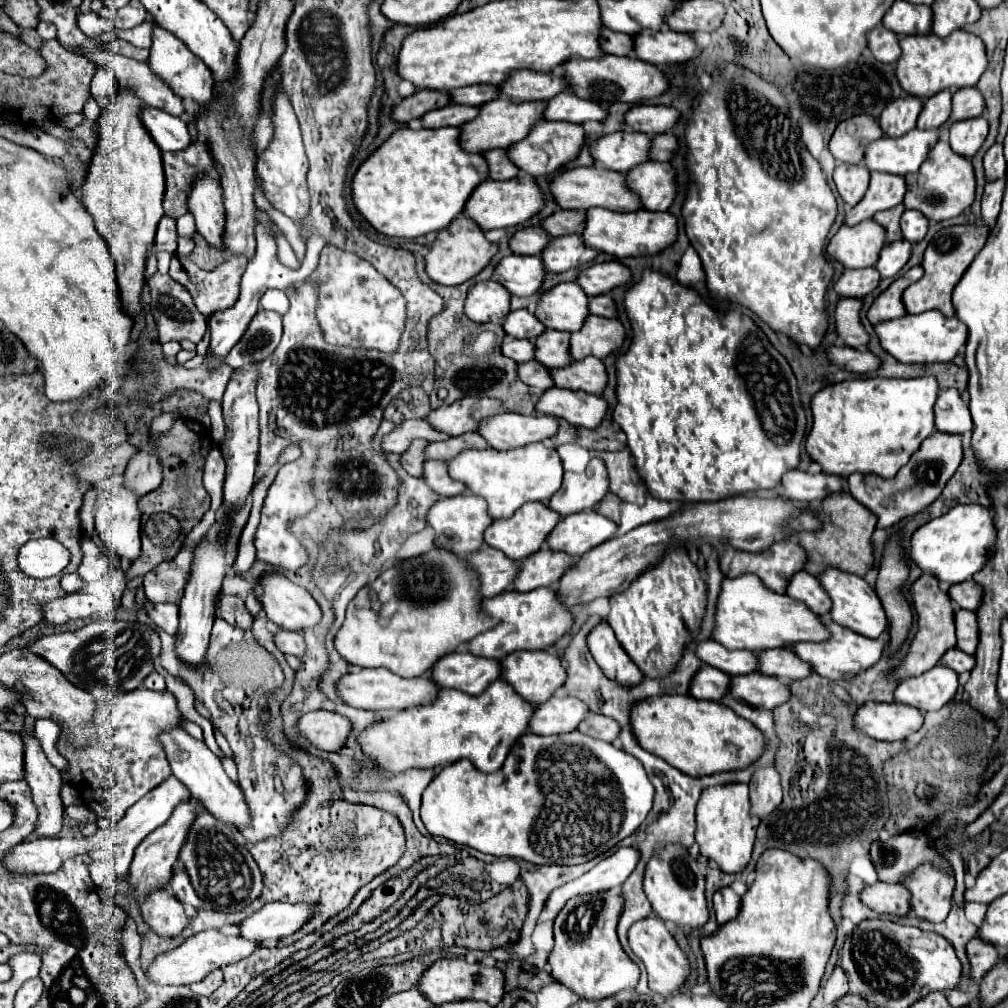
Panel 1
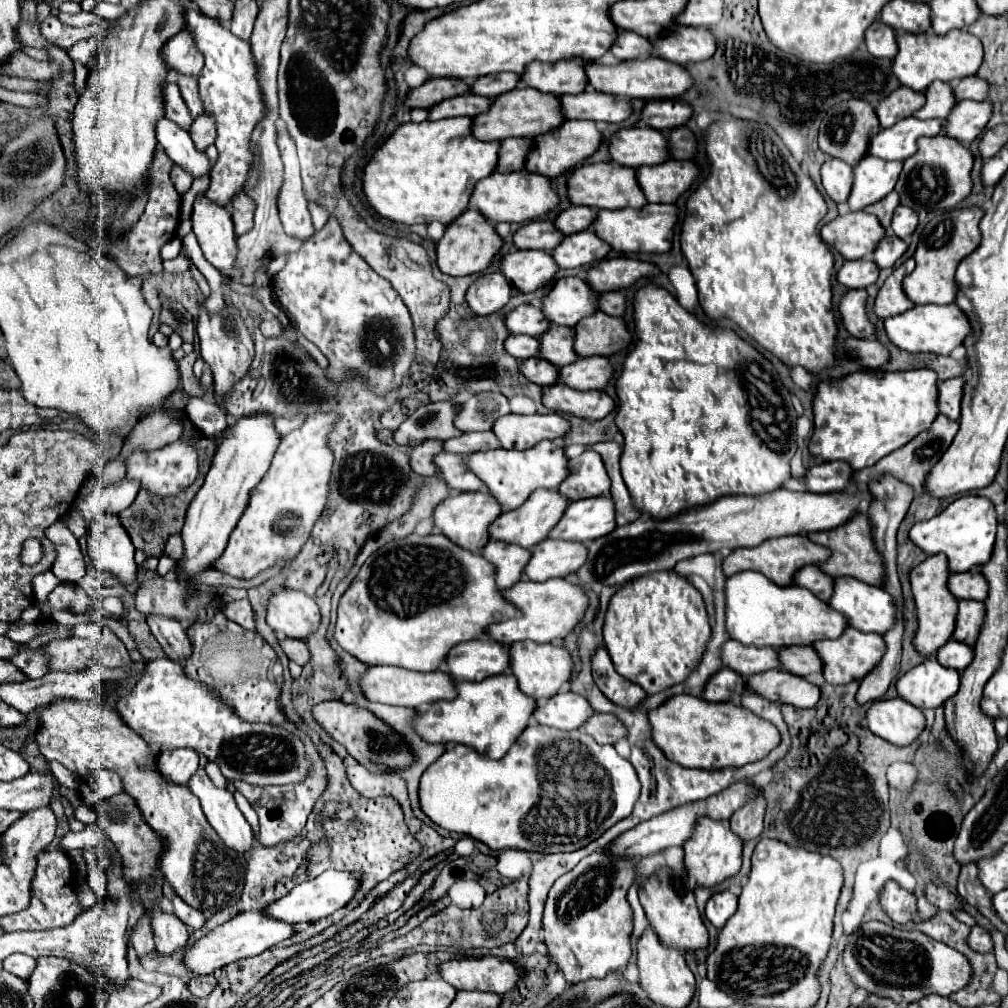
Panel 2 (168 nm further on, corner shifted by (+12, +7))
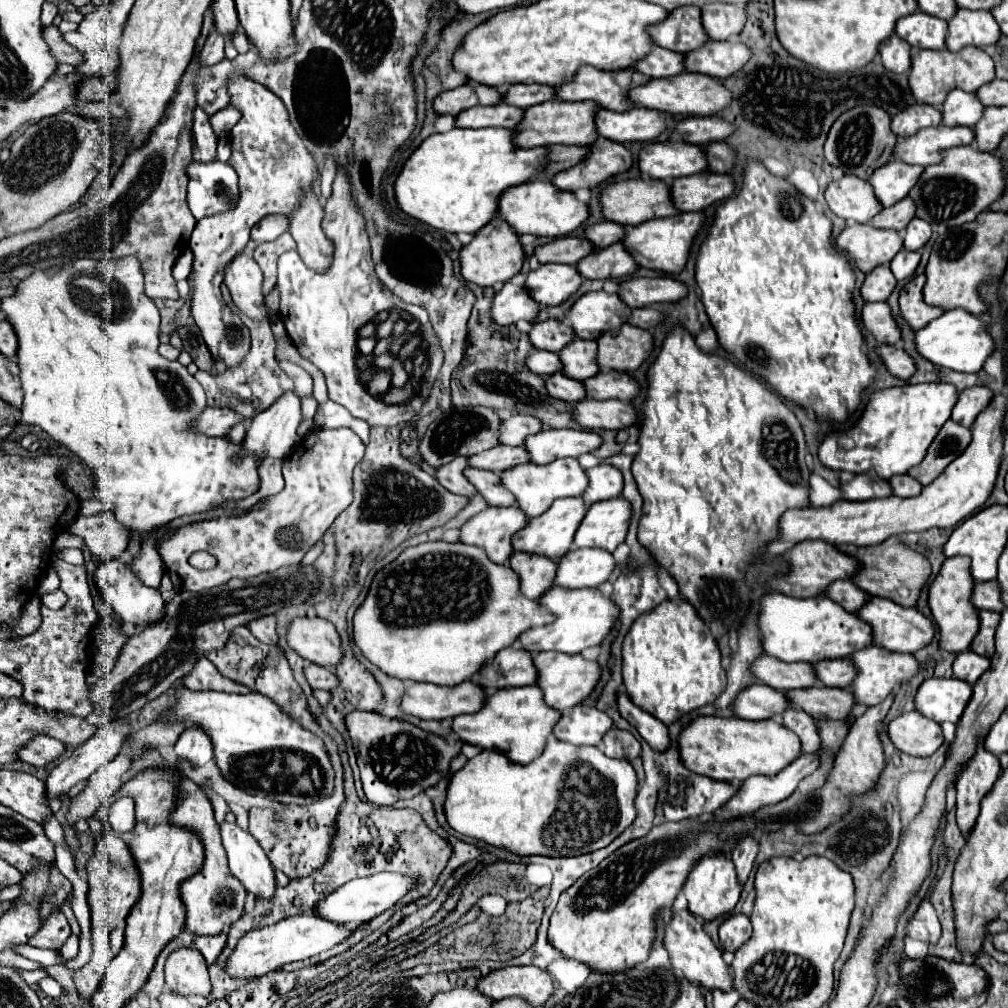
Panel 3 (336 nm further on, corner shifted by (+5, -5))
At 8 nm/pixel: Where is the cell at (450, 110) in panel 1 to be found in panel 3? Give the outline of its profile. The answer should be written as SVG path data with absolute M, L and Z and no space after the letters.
M497 103L491 107L477 105L459 113L455 117L455 125L473 127L473 129L479 129L479 127L509 127L511 129L521 121L521 117L523 117L523 109L511 107L505 103Z

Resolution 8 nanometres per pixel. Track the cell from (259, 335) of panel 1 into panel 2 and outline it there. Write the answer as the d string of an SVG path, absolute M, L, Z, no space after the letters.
M278 317L272 319L272 321L262 321L260 323L260 331L262 331L264 337L278 337L280 331L282 331L282 323L280 323Z

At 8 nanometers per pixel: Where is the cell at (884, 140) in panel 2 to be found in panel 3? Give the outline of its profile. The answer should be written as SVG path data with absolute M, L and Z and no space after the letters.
M929 127L921 129L911 137L899 139L893 147L893 159L909 165L931 165L941 161L941 151L969 145L973 141L973 131L969 127Z

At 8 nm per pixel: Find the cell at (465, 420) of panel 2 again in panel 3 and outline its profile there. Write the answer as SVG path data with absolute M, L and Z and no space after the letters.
M509 415L499 423L499 443L503 445L523 445L527 435L539 433L541 423L531 415Z

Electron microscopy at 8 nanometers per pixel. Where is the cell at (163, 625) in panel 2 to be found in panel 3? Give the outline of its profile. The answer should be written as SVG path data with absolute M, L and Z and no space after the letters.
M201 657L195 667L191 669L191 673L187 673L183 677L183 683L187 689L191 691L227 691L227 693L251 693L251 689L233 683L231 679L223 677L215 665L211 661L207 661L205 657Z

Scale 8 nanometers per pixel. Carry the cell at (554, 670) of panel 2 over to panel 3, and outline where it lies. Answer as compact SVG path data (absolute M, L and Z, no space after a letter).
M535 653L533 663L537 667L537 685L543 691L543 699L547 707L565 711L579 705L599 681L599 665L595 661L587 661L581 655L567 655L567 653Z

